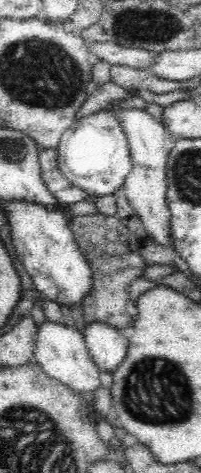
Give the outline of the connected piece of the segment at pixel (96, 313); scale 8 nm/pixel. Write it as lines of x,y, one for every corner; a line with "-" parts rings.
100,213
72,216
69,222
75,241
82,251
92,272
92,282
88,294
82,298
82,310
85,322
105,322
122,331
129,332
132,317
126,311
129,290
132,281
143,276
147,265
140,255
143,239
132,233
120,221
118,215

